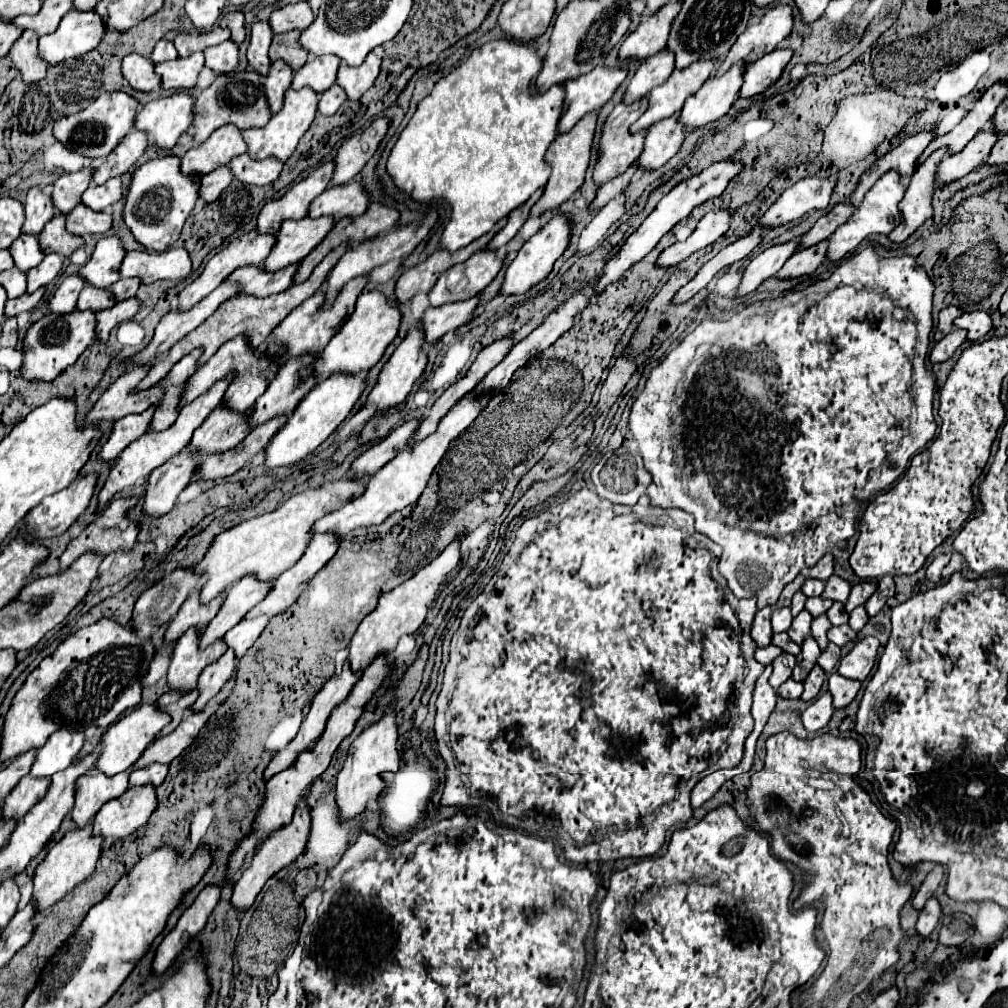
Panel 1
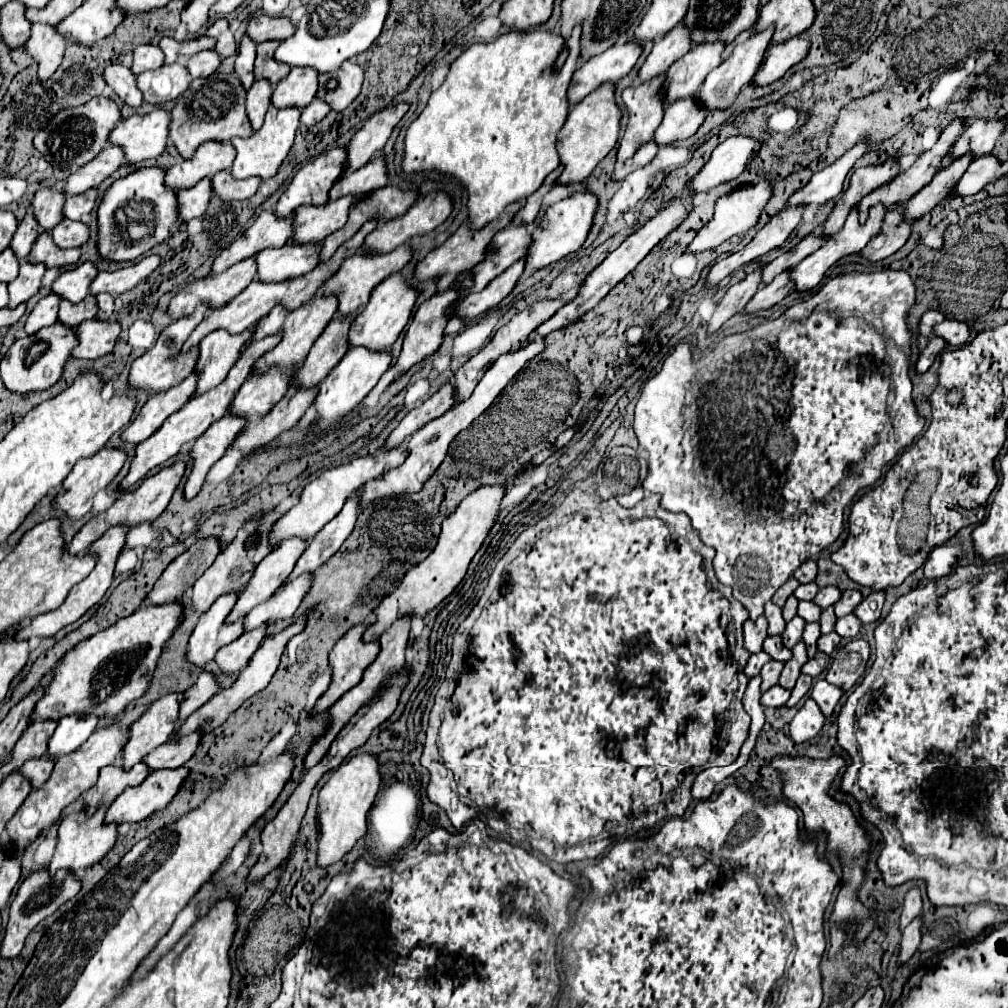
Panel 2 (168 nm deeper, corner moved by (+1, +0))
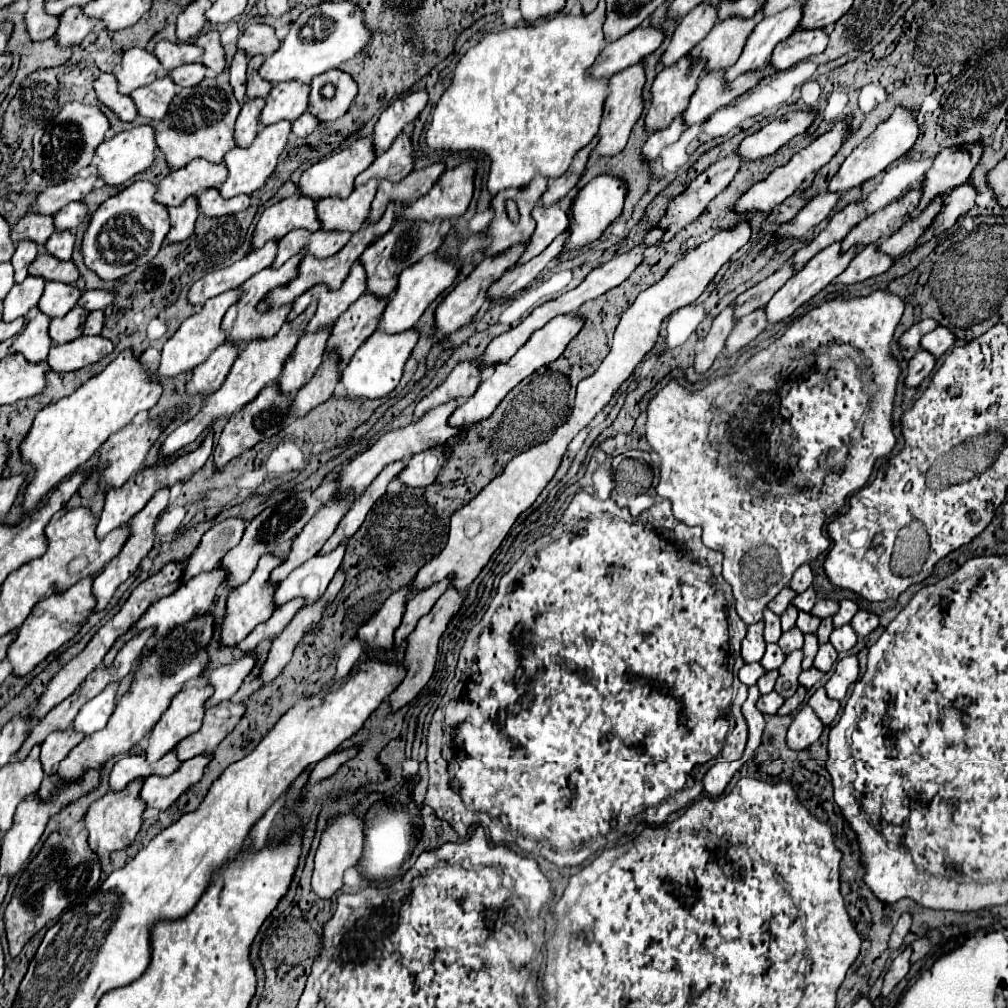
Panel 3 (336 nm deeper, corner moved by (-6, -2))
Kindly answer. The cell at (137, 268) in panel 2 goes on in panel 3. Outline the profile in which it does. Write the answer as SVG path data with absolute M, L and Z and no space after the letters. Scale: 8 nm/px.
M91 289L91 291L85 291L81 295L81 301L79 305L89 309L89 311L95 311L95 309L105 309L109 307L117 297L117 291L105 291L105 289Z

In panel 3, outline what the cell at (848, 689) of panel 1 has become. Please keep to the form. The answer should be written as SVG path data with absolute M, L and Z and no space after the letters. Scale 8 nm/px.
M819 687L819 689L811 695L809 705L813 707L813 711L821 717L821 721L823 721L825 725L829 725L829 723L837 717L837 711L839 711L839 701L827 697L825 687Z

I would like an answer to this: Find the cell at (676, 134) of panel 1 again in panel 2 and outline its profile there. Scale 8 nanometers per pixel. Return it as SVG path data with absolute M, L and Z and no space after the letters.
M694 95L678 99L666 107L664 119L654 133L654 141L658 145L668 145L674 141L688 139L698 131L704 119L706 119L706 109L702 107L702 103L698 103Z

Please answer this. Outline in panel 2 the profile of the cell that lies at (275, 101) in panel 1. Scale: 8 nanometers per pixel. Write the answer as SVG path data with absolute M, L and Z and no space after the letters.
M256 81L248 93L246 93L246 115L250 119L252 131L258 131L264 123L264 115L270 107L270 95L272 95L272 85L268 81Z

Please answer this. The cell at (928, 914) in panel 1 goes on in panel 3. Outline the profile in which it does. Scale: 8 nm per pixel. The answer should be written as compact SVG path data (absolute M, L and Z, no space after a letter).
M907 945L905 951L891 963L891 967L889 967L887 975L885 975L885 983L883 983L881 997L887 997L885 993L891 993L893 987L909 973L909 969L911 969L911 951L913 951L913 949Z

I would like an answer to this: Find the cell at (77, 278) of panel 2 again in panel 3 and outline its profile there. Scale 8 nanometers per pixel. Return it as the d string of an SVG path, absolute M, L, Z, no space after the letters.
M47 283L43 297L39 301L39 309L49 317L61 317L69 313L81 299L81 289L77 285L65 283Z

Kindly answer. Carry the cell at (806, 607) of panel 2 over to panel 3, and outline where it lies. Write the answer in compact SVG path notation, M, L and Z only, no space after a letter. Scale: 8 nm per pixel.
M805 611L799 613L797 627L799 627L803 633L815 633L817 627L819 627L819 623L821 623L821 619L815 617L815 615L811 615L811 613L805 613Z

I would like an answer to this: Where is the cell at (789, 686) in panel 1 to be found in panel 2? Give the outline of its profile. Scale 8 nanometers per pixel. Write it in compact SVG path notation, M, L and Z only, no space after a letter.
M774 685L760 697L760 703L764 707L782 707L788 701L788 697L790 697L790 691L786 691L780 685Z

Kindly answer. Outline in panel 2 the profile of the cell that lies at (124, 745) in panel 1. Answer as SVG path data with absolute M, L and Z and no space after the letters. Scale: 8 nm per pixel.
M182 693L160 697L138 721L130 725L130 739L124 747L124 769L140 763L150 751L154 751L174 735L182 697Z

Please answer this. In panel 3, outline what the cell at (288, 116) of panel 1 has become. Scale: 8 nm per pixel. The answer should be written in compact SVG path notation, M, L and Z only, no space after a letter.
M279 121L273 125L267 125L261 129L261 133L255 137L255 141L249 147L233 147L227 155L225 155L225 165L229 169L229 177L227 181L219 187L223 197L235 197L241 193L253 193L259 187L265 185L265 181L271 177L271 173L277 167L279 155L283 153L283 149L287 147L289 135L291 135L291 121Z

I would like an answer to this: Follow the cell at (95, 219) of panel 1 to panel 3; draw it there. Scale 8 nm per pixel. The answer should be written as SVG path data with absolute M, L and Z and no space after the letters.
M55 231L51 237L49 237L49 241L47 241L47 251L51 253L51 255L55 255L57 259L61 259L61 261L67 261L67 259L71 259L71 255L73 255L73 247L75 247L75 235L71 233L71 231Z

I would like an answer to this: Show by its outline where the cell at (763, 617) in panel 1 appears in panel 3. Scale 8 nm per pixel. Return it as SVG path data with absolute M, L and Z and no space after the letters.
M759 621L759 623L753 623L753 625L749 625L747 637L743 639L743 645L741 645L741 655L743 655L745 663L761 661L761 657L763 657L763 653L765 653L763 627L765 627L765 623L763 623L763 621Z

